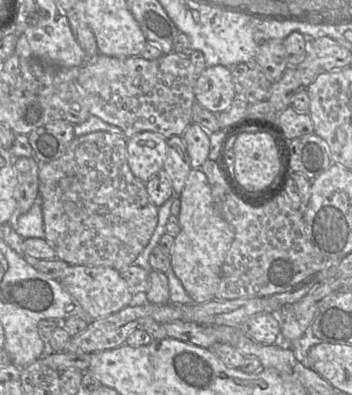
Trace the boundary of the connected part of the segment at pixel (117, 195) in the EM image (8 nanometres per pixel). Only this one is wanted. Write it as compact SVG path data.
M92 132L75 137L62 156L40 165L39 200L44 239L54 249L56 258L69 265L104 266L121 271L135 263L157 227L158 207L150 200L146 184L130 170L127 140L109 132Z

